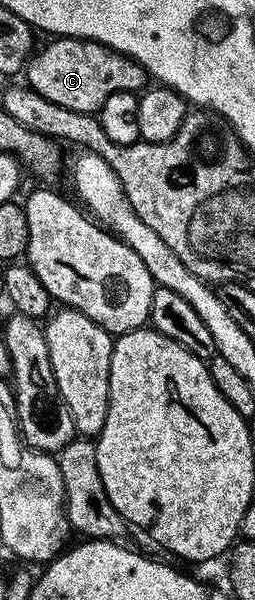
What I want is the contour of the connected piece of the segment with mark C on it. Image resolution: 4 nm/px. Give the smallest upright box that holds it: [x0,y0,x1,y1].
[27,37,149,115]

